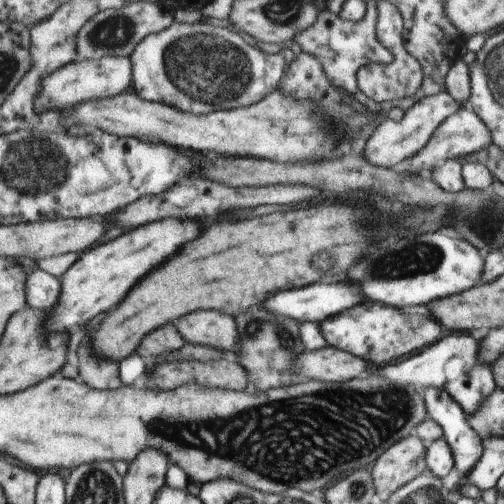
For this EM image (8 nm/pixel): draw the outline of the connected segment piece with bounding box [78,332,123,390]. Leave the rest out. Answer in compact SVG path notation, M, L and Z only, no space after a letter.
M88 332L86 338L80 342L78 348L80 359L80 376L88 388L96 390L114 390L121 388L123 382L119 377L119 362L112 362L106 358L98 358L92 348L92 334Z

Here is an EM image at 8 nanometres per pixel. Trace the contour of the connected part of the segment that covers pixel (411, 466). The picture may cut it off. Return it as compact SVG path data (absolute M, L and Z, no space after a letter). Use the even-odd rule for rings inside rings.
M415 434L395 443L370 467L375 493L383 502L427 471L426 445Z

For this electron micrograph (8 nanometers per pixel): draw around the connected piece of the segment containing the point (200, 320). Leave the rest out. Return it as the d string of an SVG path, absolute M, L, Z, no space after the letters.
M200 310L192 316L184 316L178 322L176 330L185 343L233 353L240 350L239 328L235 317L216 310Z

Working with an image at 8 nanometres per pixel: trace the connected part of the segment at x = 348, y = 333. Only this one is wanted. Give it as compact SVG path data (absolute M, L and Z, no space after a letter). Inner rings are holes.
M364 302L322 320L319 323L320 334L327 345L368 360L379 368L396 362L396 358L422 350L428 344L434 344L442 336L442 330L432 316L434 314L427 305L392 308L378 302Z

